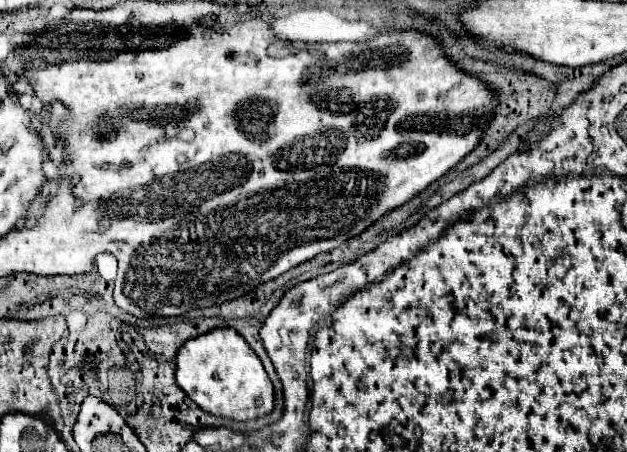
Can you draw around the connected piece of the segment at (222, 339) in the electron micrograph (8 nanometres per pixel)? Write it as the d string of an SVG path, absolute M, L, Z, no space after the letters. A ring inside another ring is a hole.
M212 329L186 341L176 355L176 383L202 411L216 417L252 421L274 409L274 385L258 355L234 329Z

